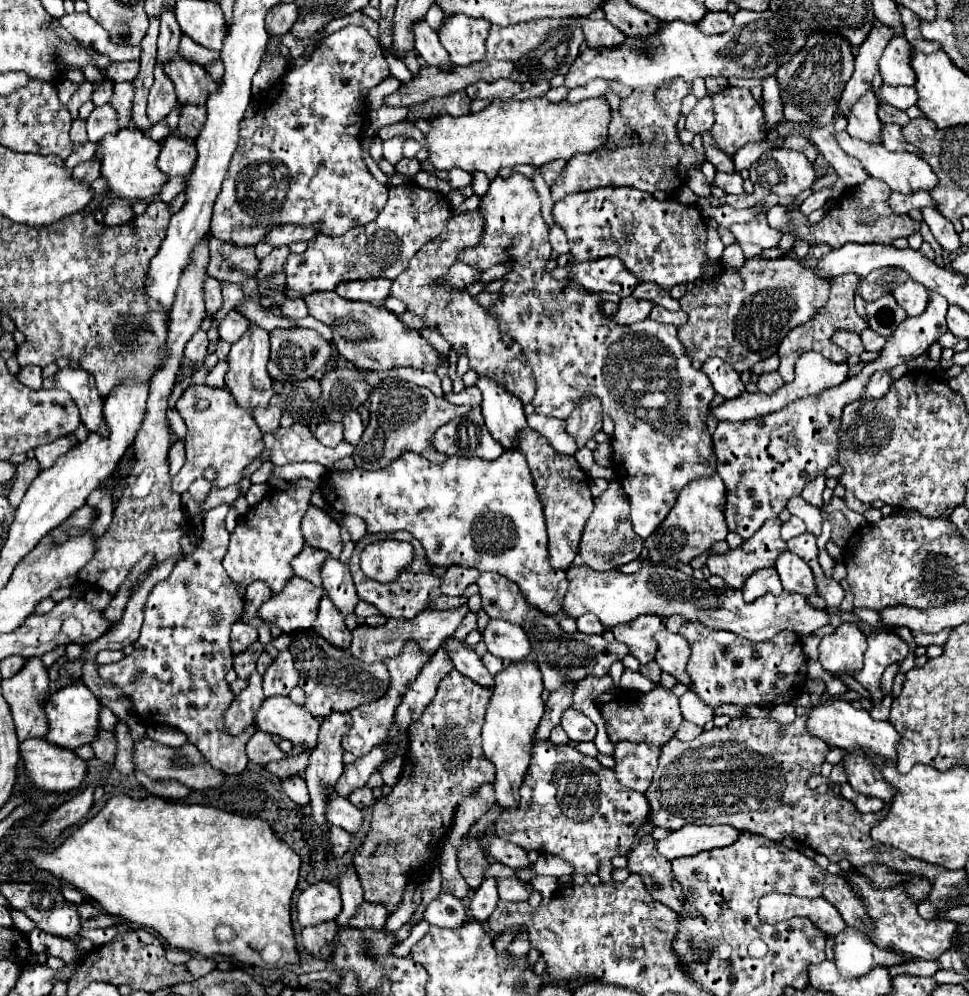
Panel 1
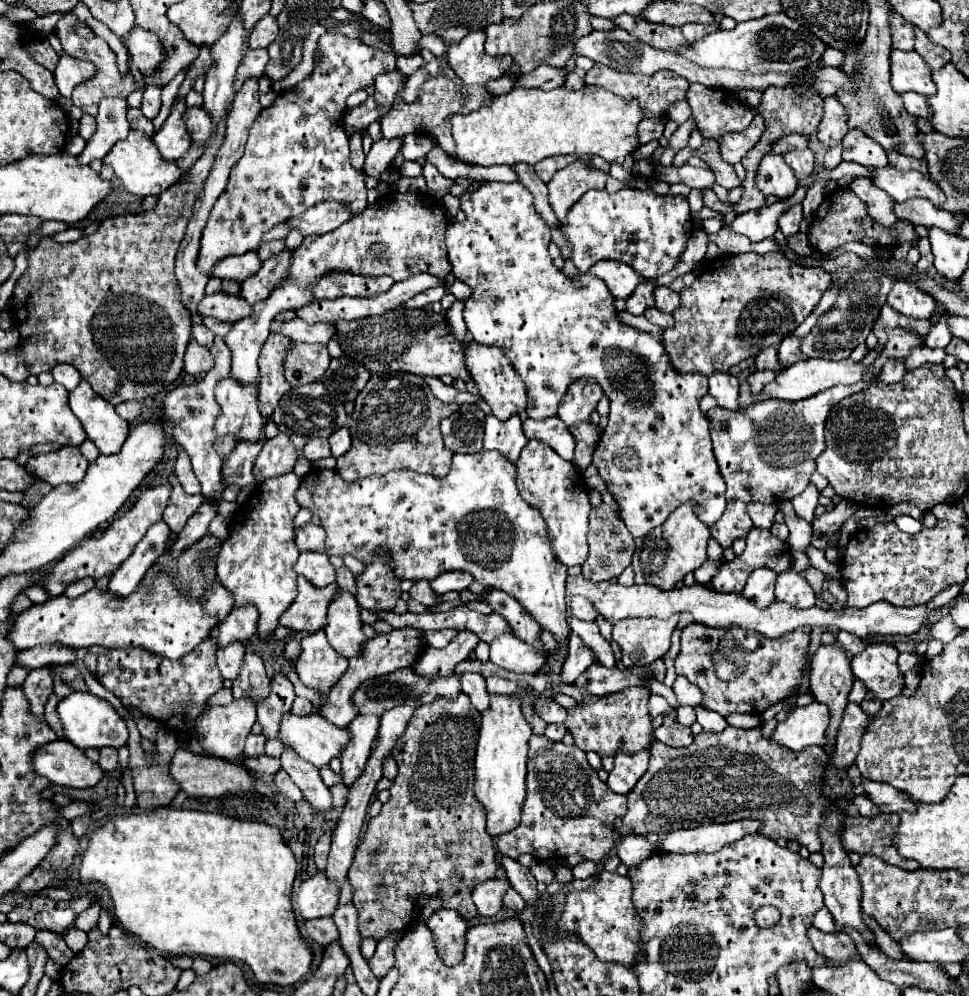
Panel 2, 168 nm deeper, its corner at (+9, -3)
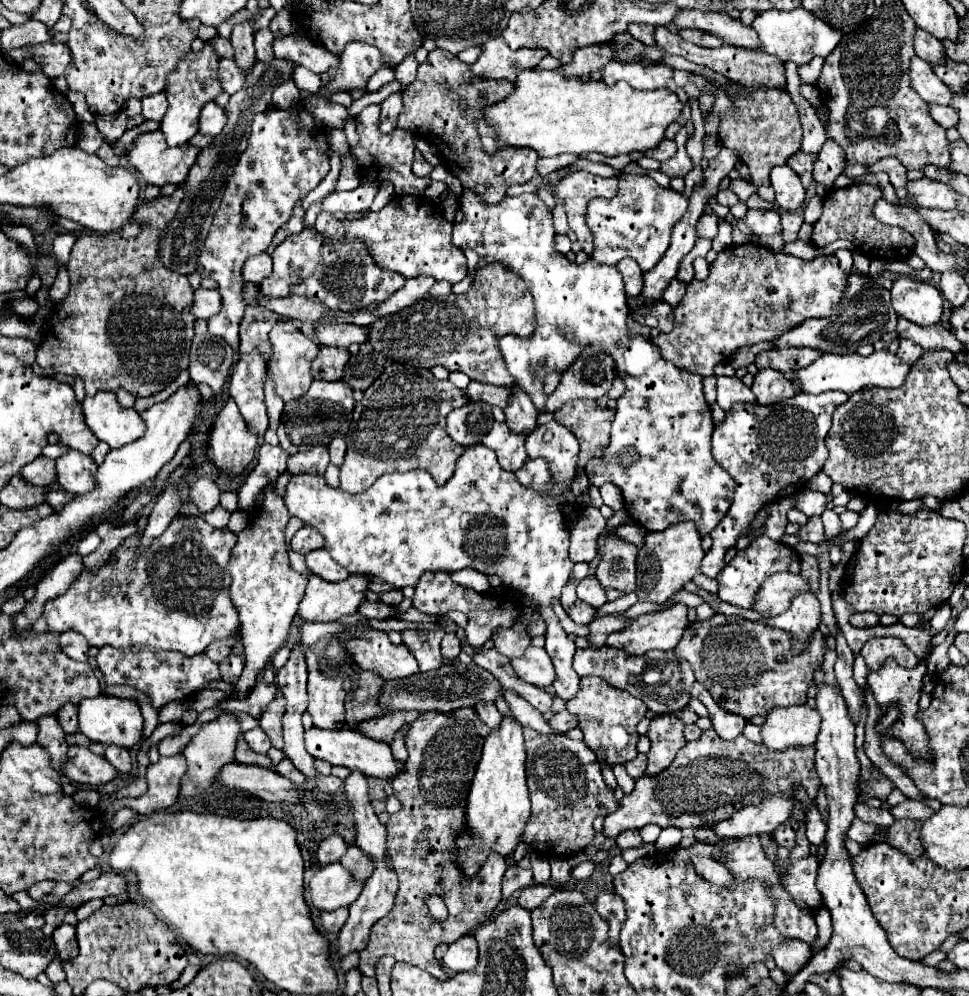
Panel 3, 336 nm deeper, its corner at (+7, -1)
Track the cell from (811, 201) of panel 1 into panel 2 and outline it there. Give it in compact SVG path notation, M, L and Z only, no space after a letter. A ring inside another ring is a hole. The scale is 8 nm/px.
M792 206L792 208L788 208L788 210L780 216L780 220L778 220L780 230L782 230L782 234L784 234L786 238L798 232L800 222L802 222L802 206Z

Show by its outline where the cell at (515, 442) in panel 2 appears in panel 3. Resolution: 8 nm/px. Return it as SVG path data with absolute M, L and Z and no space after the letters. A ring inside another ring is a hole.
M494 422L492 430L484 436L482 444L496 452L498 462L502 464L504 470L516 472L528 460L528 454L526 454L526 448L524 448L524 436L512 434L506 424Z

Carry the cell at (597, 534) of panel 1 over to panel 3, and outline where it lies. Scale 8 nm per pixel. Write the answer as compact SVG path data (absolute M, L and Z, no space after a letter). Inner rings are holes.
M612 532L606 536L604 556L596 568L596 578L604 588L620 590L624 594L636 588L636 558L638 548L630 542L622 542Z

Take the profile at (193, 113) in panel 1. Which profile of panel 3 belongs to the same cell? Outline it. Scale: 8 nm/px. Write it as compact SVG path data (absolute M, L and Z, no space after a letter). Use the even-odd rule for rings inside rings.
M208 102L200 112L200 132L216 136L226 124L226 110L214 102Z

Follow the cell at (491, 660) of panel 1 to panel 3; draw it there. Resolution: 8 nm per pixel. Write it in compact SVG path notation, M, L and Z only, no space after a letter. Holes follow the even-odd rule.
M506 690L504 694L506 694L504 698L506 698L512 714L516 716L516 720L522 726L530 726L540 734L556 734L556 730L544 720L544 716L534 706L530 706L522 696L518 696L514 690Z

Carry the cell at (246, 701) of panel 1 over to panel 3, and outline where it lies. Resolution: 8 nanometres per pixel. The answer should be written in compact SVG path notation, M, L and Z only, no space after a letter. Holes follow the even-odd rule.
M220 716L218 720L212 720L200 728L200 732L192 738L192 742L182 752L186 756L188 768L186 768L184 780L180 782L180 796L192 798L192 796L202 794L206 788L210 788L220 768L228 762L234 762L234 750L236 750L238 736L240 736L240 724L234 716Z

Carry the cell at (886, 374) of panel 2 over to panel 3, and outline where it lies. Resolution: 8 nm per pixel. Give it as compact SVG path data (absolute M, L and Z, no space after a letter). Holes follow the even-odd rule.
M900 340L898 356L900 356L902 360L906 360L910 366L912 366L920 356L922 356L922 352L924 352L924 350L920 350L918 344L912 344L910 340Z

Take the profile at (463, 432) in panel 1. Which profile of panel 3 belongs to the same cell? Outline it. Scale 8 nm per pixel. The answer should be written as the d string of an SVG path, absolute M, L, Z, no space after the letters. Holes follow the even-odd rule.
M468 402L466 406L448 414L448 434L456 444L480 444L480 438L492 428L494 418L488 404Z

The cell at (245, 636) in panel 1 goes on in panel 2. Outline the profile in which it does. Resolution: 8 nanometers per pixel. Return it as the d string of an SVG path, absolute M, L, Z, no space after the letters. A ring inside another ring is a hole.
M230 642L230 646L218 648L216 658L218 658L218 668L220 668L224 678L234 680L238 676L238 670L242 666L242 656L244 656L242 642Z

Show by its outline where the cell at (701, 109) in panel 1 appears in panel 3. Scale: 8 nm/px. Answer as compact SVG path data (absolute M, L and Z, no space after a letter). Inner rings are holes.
M664 140L664 142L660 142L656 148L648 150L646 154L648 154L650 158L654 158L654 160L666 162L668 158L672 158L672 156L676 154L676 144L674 144L674 140Z

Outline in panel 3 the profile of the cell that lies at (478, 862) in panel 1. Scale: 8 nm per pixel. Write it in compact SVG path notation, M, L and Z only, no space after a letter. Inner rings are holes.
M460 708L448 714L426 712L410 724L406 732L406 748L410 754L406 772L392 780L394 794L404 808L392 814L386 824L388 850L396 864L400 888L390 914L372 926L368 946L360 952L358 966L364 976L374 978L378 960L392 956L396 962L410 962L438 980L448 980L448 974L434 958L434 948L442 942L456 942L460 936L472 934L478 924L496 912L502 900L500 882L506 872L506 860L492 852L472 880L466 880L454 864L454 834L464 828L464 806L470 782L488 734L488 726L480 724L474 708ZM430 894L444 898L448 906L448 918L444 922L430 916L424 904L424 898Z

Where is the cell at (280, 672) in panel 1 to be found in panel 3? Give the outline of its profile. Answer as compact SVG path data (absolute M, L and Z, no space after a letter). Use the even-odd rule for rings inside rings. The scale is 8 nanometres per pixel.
M276 696L260 718L260 728L268 734L268 738L272 740L272 746L278 750L284 748L284 738L282 738L284 708L286 708L286 700L282 696Z

